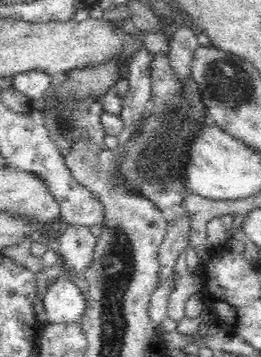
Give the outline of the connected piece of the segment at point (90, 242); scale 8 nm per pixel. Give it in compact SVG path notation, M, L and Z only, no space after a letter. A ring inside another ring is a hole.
M67 223L67 227L57 237L54 245L65 270L83 274L85 267L89 267L97 242L89 228L82 223Z

